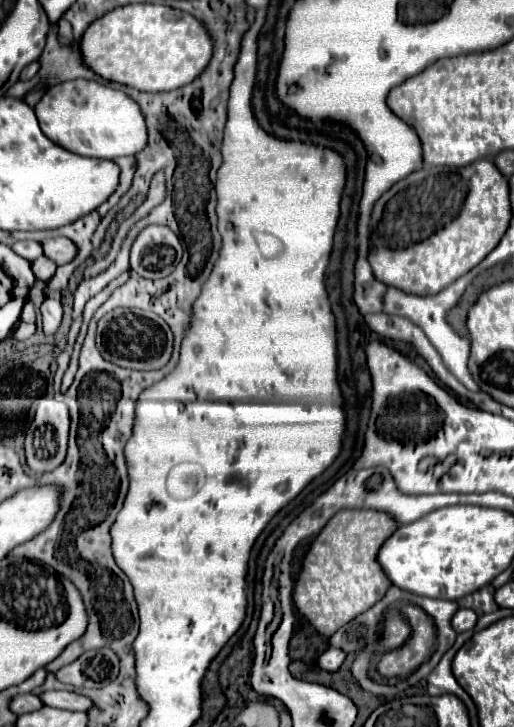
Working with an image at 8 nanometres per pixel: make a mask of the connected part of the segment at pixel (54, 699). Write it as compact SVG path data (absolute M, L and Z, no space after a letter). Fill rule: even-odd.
M44 691L38 695L40 701L48 707L56 709L68 709L68 711L88 711L92 707L92 701L88 697L70 693L70 691Z

